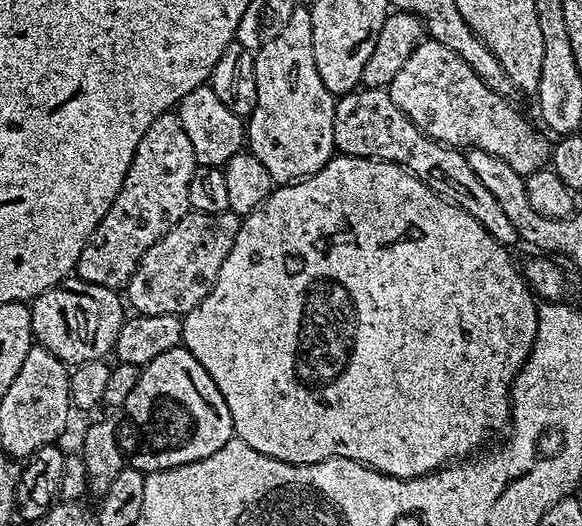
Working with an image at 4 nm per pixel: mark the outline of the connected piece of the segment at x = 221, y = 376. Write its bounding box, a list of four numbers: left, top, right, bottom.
[182,154,538,479]

